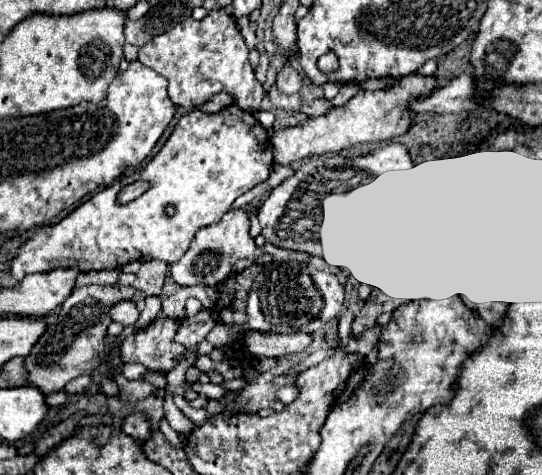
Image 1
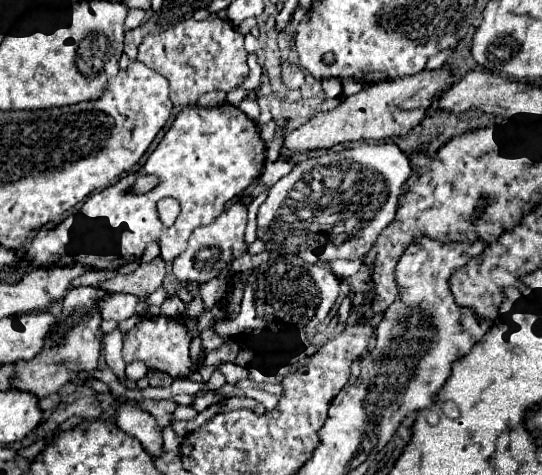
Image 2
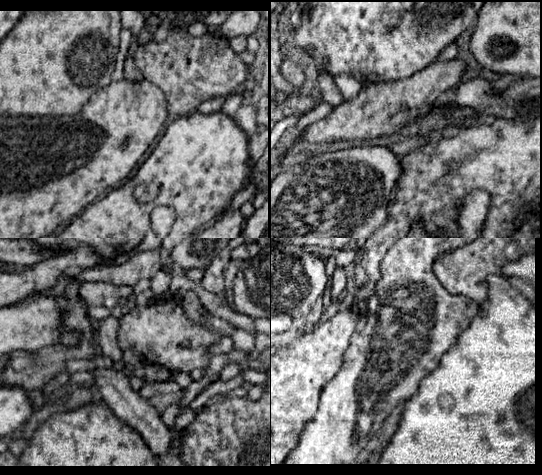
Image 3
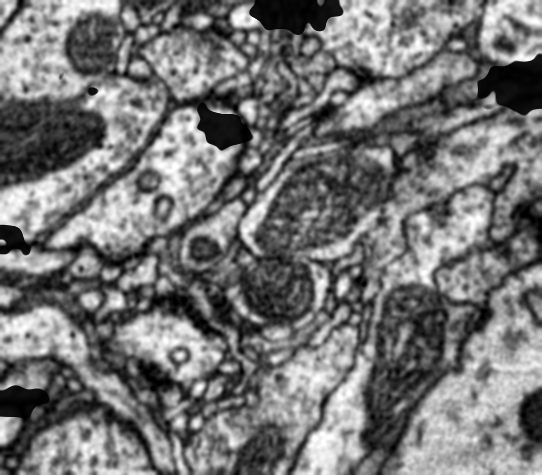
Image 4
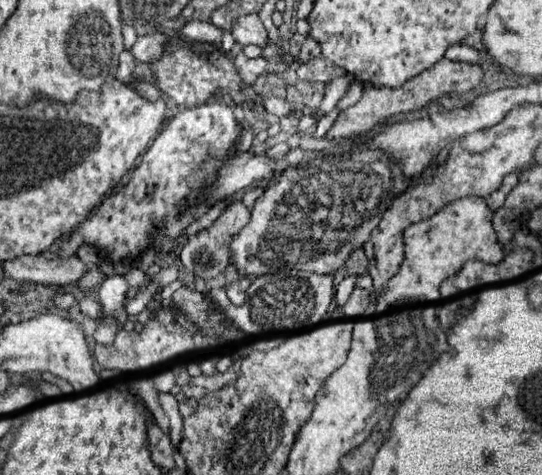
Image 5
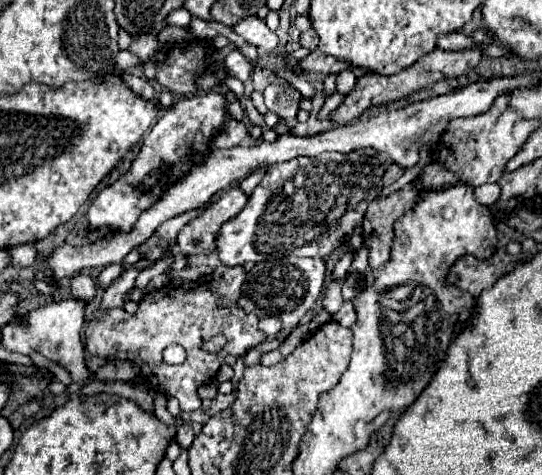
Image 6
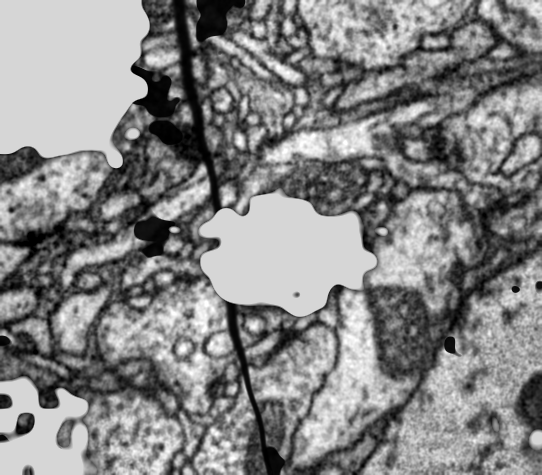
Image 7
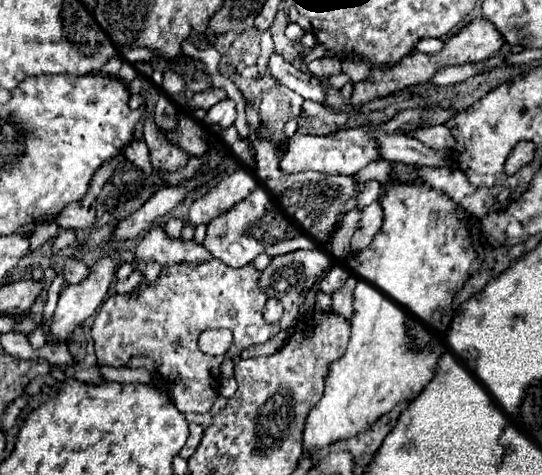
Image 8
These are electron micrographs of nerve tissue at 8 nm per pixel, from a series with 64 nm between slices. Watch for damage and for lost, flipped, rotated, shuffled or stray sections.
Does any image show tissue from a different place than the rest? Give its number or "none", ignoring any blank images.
none

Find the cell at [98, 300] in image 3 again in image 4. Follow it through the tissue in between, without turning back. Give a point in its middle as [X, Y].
[90, 300]

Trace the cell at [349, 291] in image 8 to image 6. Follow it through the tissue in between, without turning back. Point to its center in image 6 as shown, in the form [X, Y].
[346, 316]

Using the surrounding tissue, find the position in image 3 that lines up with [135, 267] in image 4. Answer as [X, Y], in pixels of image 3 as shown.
[133, 258]

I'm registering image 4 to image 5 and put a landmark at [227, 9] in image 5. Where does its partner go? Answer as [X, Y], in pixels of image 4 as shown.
[225, 2]

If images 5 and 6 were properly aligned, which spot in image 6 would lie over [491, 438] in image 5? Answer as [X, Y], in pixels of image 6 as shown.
[495, 452]

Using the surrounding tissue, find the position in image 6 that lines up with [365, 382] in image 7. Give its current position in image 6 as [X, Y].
[373, 380]

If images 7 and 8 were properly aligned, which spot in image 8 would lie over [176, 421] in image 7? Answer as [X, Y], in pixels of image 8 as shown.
[175, 416]

